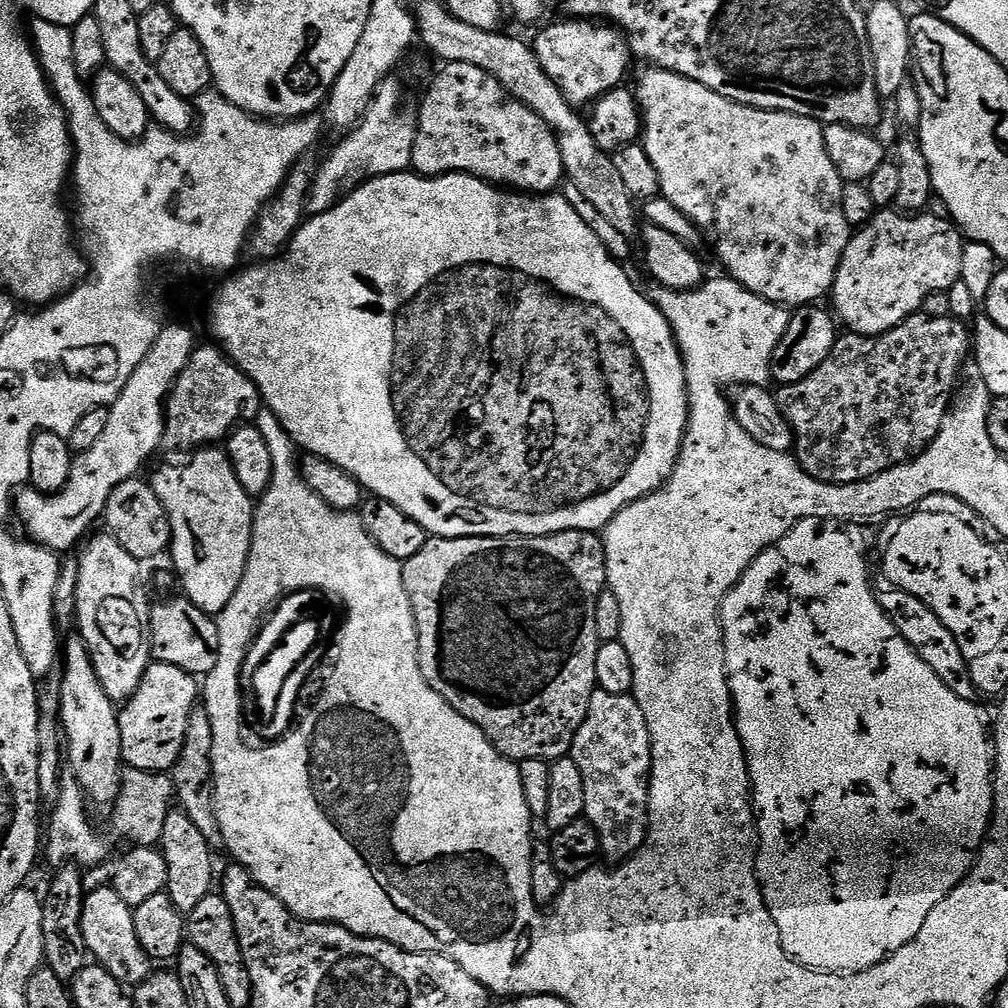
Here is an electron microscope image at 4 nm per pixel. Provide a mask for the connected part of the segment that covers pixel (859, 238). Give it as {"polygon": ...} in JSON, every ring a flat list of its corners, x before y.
{"polygon":[[880,210,849,240,842,262,832,283,830,300,836,303,834,312,849,333,858,336,881,336,906,318,917,315,935,292,957,287,961,283,962,254,966,240,951,219,943,220,929,214,897,214]]}

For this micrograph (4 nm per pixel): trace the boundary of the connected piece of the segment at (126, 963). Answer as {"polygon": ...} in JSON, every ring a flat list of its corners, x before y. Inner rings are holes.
{"polygon":[[105,886,87,893,82,906,82,938,86,938,88,956,99,967,107,968,108,973,125,986,135,986,150,975,150,961,138,942,138,934,134,934,134,909,122,902,115,888],[149,967,149,968,148,968]]}

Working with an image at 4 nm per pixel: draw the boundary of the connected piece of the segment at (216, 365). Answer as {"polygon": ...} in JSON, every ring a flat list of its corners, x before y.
{"polygon":[[215,343,197,347,192,353,190,362,186,362,186,368,178,374,174,382,172,392,168,396,168,403,164,414,164,442,163,451,191,453,193,450,219,445,227,441,232,429,237,427,241,421,255,421,262,410,262,401,258,386,250,379,232,359,225,354,224,349]]}

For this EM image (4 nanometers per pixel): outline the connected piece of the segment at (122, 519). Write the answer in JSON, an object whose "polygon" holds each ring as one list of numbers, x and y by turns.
{"polygon":[[132,477,116,486,110,494,102,520,106,522,107,533,135,560,147,562,171,547,172,527,169,526,168,512,151,483,145,479]]}

